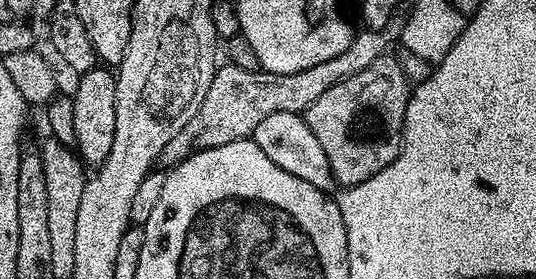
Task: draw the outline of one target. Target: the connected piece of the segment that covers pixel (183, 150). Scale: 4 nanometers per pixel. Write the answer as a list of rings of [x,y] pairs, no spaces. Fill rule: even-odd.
[[[394,19],[386,29],[371,31],[362,28],[351,39],[347,51],[343,55],[335,55],[335,59],[326,59],[323,63],[315,63],[315,67],[307,67],[307,71],[294,73],[267,73],[264,71],[243,71],[243,67],[235,67],[228,63],[218,68],[213,76],[211,87],[207,87],[207,99],[187,119],[187,127],[163,147],[160,155],[166,166],[172,167],[179,161],[185,161],[189,154],[198,149],[210,149],[227,143],[235,143],[252,138],[255,127],[267,119],[267,115],[275,115],[279,111],[304,114],[306,109],[323,95],[335,83],[343,83],[343,79],[351,79],[351,75],[359,75],[359,71],[371,67],[375,59],[386,56],[390,52],[389,44],[396,42],[401,36],[402,22]]]

